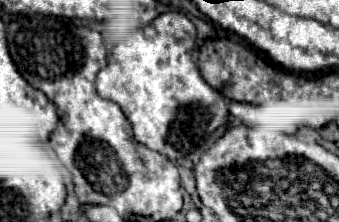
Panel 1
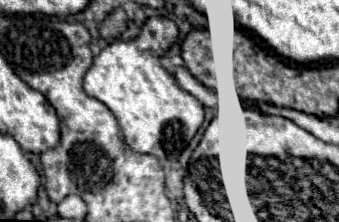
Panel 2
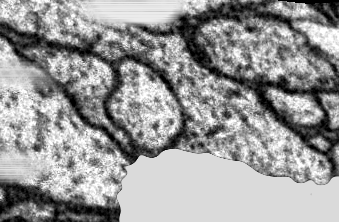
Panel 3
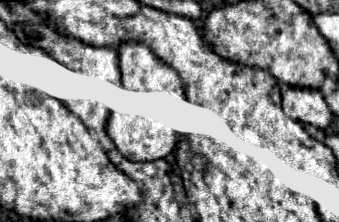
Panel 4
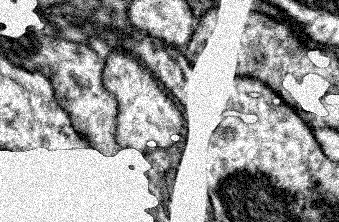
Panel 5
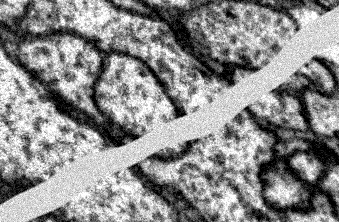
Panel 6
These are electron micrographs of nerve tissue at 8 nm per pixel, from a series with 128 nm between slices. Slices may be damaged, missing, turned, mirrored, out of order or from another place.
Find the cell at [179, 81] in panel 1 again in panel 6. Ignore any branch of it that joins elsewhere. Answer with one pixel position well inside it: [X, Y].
[127, 91]

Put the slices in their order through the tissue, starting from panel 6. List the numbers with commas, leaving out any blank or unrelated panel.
6, 3, 4, 5, 2, 1

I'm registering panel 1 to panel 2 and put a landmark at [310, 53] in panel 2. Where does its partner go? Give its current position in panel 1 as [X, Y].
[306, 54]

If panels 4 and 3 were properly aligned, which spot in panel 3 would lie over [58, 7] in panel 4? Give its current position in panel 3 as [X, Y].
[54, 15]

